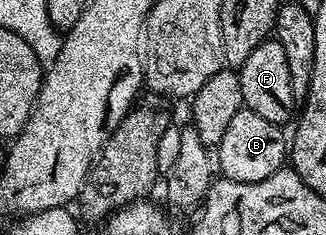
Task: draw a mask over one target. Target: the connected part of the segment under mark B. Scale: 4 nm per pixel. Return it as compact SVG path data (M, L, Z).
M249 110L238 111L225 128L225 137L217 145L217 167L222 178L233 181L265 181L277 173L289 159L289 135L280 124L265 121L258 113Z

